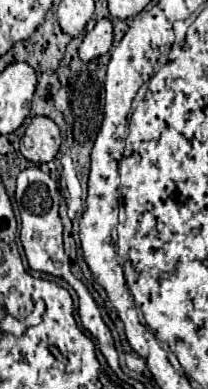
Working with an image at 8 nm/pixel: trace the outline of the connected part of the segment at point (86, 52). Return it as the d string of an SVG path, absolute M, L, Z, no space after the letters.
M101 18L101 20L97 20L95 28L85 34L85 38L79 46L79 58L83 62L89 62L97 56L103 56L103 54L107 54L111 44L113 44L113 24L109 18Z

